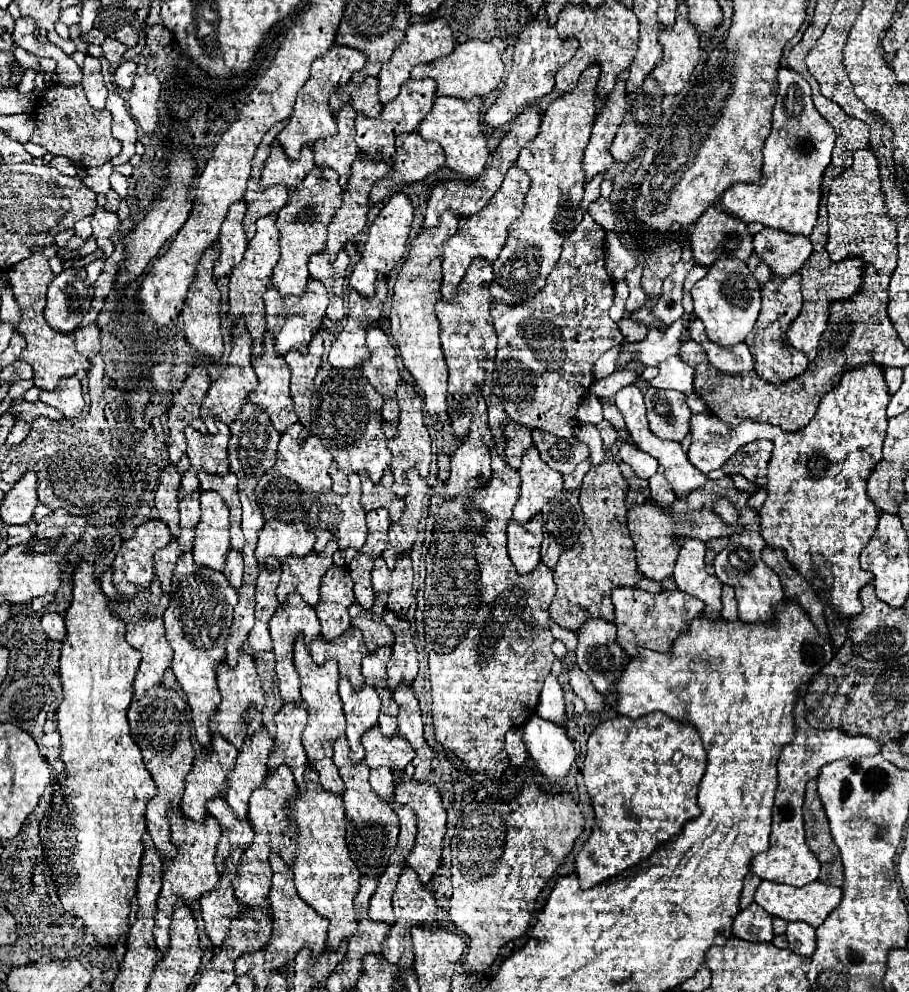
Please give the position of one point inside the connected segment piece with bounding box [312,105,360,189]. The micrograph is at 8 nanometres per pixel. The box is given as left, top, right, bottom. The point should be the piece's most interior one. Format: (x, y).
(338, 153)

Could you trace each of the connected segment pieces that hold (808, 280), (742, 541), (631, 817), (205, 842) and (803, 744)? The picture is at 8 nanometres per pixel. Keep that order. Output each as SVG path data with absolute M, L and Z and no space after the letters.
M822 195L820 199L820 217L818 223L810 235L810 241L814 245L812 257L808 259L808 263L804 263L800 275L802 275L802 295L804 295L804 307L800 311L800 315L792 321L786 337L790 341L792 347L800 349L802 353L806 353L806 357L810 361L814 361L814 357L818 355L818 339L820 335L826 331L826 323L828 323L828 313L830 313L830 305L836 303L836 299L852 299L864 281L864 261L860 257L850 257L850 259L842 259L838 263L830 261L828 253L826 253L826 239L824 235L828 235L828 217L826 217L826 195Z
M720 497L714 501L716 515L720 515L720 519L730 527L736 529L734 535L730 535L730 543L726 549L722 549L716 559L714 559L714 569L716 569L716 577L726 583L732 585L736 589L736 601L738 601L738 611L740 611L740 621L744 623L766 623L774 619L774 611L776 607L784 601L784 589L782 583L778 579L778 575L762 561L762 549L764 549L764 539L760 533L752 533L746 531L738 525L740 521L740 511L734 505L732 499L728 497Z
M650 713L640 719L614 717L600 723L588 739L586 759L584 759L584 783L594 807L594 827L592 835L584 843L576 857L576 875L582 889L592 889L604 883L620 871L626 871L640 861L648 859L658 847L670 843L682 833L682 827L700 815L696 805L698 783L706 769L706 751L702 747L700 735L692 725L684 725L670 719L664 713Z
M172 811L172 841L178 845L180 853L174 859L164 861L164 871L162 871L162 891L158 897L158 911L156 911L156 927L154 927L154 937L156 937L156 947L160 951L160 957L168 953L170 947L170 919L174 915L174 909L178 903L184 903L186 907L192 907L202 899L204 893L218 889L218 871L216 871L216 851L218 851L218 841L222 837L222 829L216 823L212 815L204 823L190 821L184 817L180 811Z
M796 727L796 735L792 743L784 745L778 759L778 793L776 803L772 807L772 835L770 835L770 851L756 855L752 859L752 871L766 881L786 883L794 887L804 887L818 879L820 863L816 855L806 845L804 823L802 823L802 801L806 783L820 773L820 769L836 759L844 757L864 757L878 755L880 743L868 735L848 735L844 731L834 729L812 729L812 727Z

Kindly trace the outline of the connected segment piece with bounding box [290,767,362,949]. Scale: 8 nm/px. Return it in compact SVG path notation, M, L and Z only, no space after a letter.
M308 767L306 773L306 795L298 795L290 807L290 817L298 827L298 855L294 863L294 883L300 899L304 899L312 909L324 915L330 921L328 929L328 947L338 949L338 945L350 939L356 929L356 913L354 913L354 897L360 887L360 871L350 859L350 851L346 847L346 811L344 803L338 795L324 791L318 783L316 771Z

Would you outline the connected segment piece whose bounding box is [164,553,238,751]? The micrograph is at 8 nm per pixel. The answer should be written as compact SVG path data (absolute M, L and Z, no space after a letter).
M190 553L180 557L180 563L176 563L176 571L172 577L170 605L164 613L164 625L166 639L174 649L172 671L188 697L196 739L206 751L212 749L212 733L208 725L210 719L218 713L218 705L222 699L216 685L216 667L220 665L220 661L226 659L224 643L232 625L232 611L236 603L238 593L230 587L228 579L222 573L200 571Z

